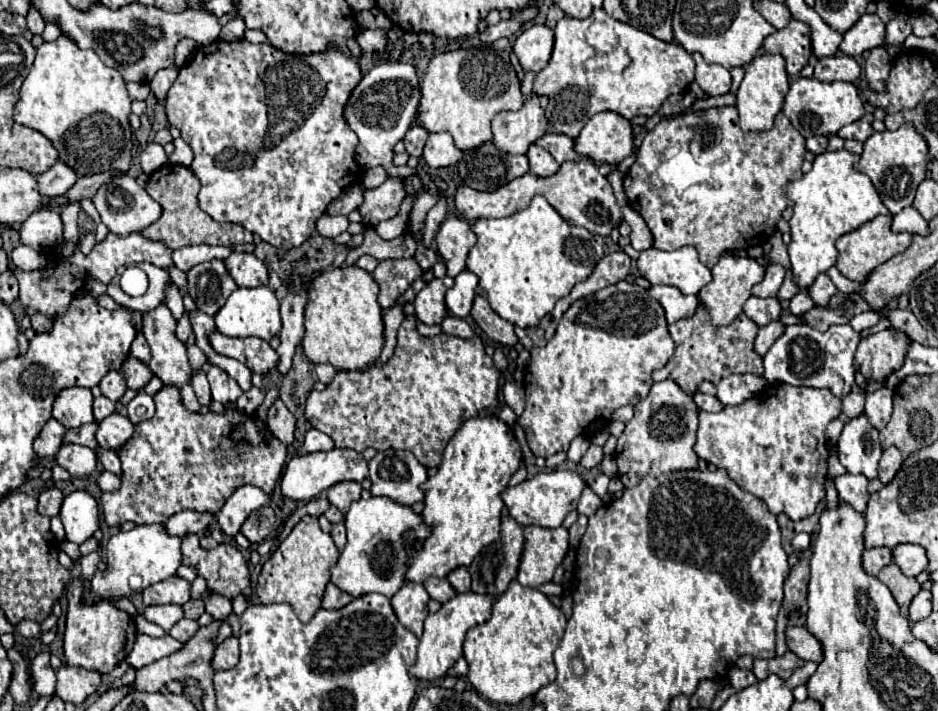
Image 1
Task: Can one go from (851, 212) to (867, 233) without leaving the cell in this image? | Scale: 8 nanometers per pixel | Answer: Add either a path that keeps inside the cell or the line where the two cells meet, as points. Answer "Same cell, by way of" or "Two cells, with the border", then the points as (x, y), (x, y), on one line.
Two cells, with the border (835, 266), (838, 259), (838, 249), (835, 247), (835, 243), (840, 236), (853, 232), (862, 224), (873, 220), (876, 216), (888, 215), (889, 213)

